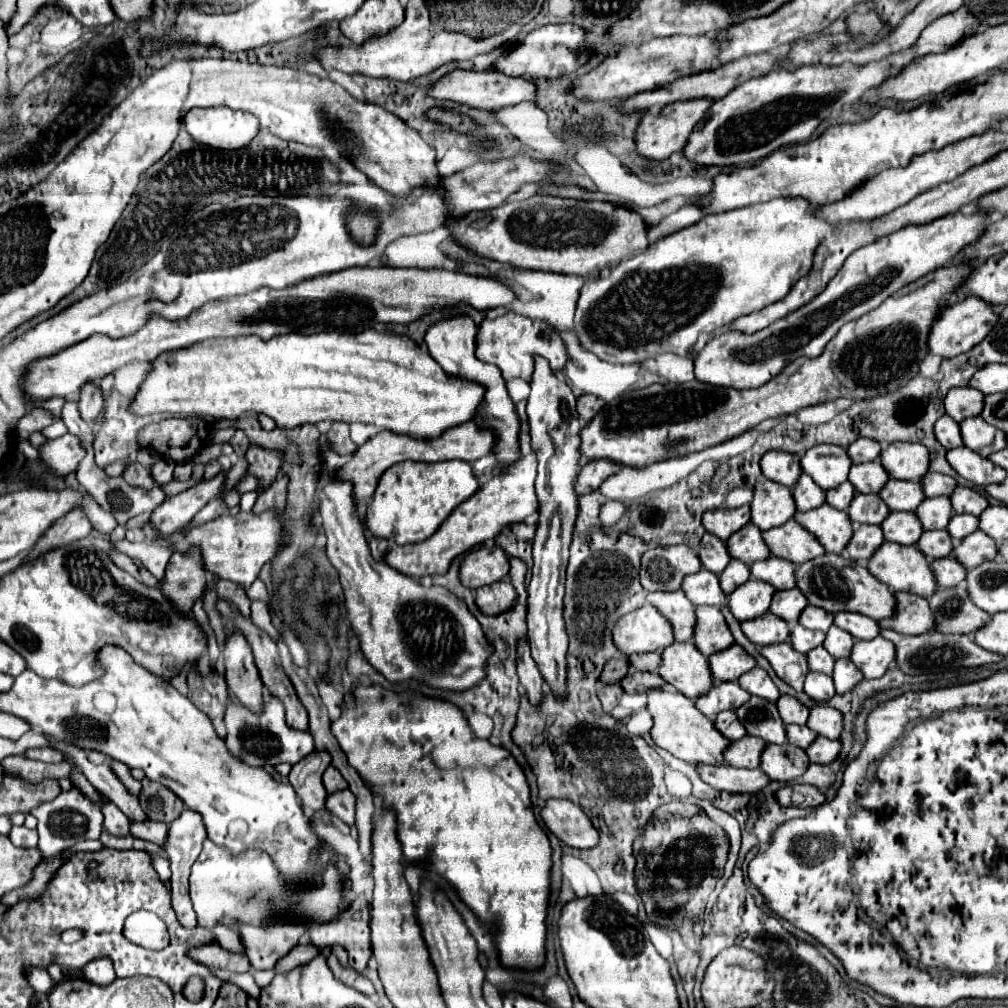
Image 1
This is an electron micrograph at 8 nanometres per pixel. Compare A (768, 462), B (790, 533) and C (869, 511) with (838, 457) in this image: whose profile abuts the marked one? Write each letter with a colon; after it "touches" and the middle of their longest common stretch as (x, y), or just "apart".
A: touches (801, 465)
B: apart
C: apart

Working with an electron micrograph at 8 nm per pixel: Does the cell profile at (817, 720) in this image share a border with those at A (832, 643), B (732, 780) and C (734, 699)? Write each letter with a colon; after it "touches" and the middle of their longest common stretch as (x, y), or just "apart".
A: apart
B: apart
C: apart

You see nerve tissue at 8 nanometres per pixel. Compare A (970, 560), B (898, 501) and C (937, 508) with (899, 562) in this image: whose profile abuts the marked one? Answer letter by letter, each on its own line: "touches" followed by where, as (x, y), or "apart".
A: apart
B: apart
C: apart

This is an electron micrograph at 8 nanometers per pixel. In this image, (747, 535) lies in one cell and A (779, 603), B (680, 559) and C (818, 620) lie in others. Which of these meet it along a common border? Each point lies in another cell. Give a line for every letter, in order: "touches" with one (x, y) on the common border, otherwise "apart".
A: apart
B: apart
C: apart

